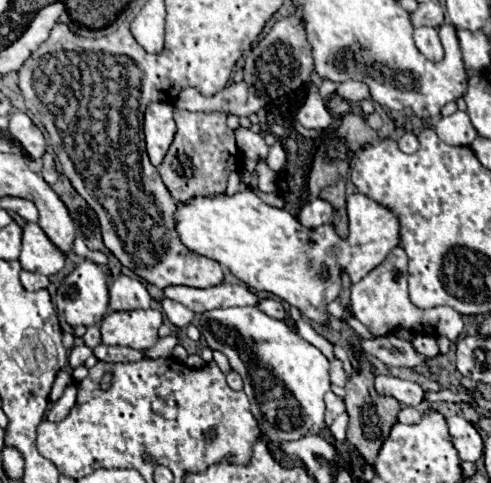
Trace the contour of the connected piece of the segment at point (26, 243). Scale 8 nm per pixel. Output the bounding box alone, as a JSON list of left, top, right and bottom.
[20,224,66,276]

